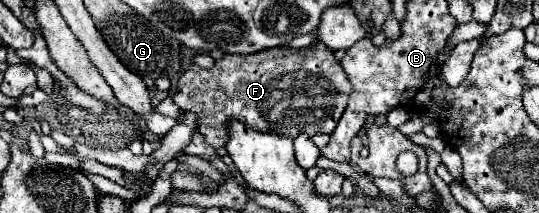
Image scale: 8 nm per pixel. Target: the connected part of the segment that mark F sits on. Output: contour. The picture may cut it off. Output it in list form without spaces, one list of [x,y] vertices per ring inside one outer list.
[[[314,43],[312,47],[298,51],[292,47],[274,47],[256,55],[224,55],[222,59],[214,61],[212,69],[190,65],[178,79],[178,87],[172,99],[182,111],[198,115],[198,129],[202,137],[214,149],[220,149],[230,139],[230,121],[242,121],[244,125],[262,133],[276,133],[292,139],[300,133],[306,133],[308,137],[314,137],[316,133],[332,133],[346,109],[350,91],[352,87],[344,75],[344,69],[340,67],[340,61],[334,59],[334,51],[324,47],[324,43]]]

